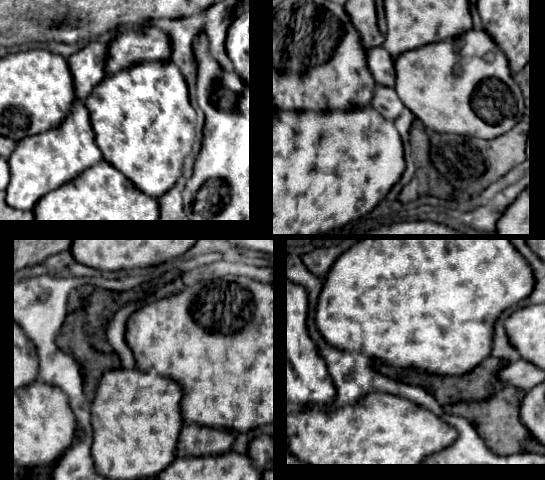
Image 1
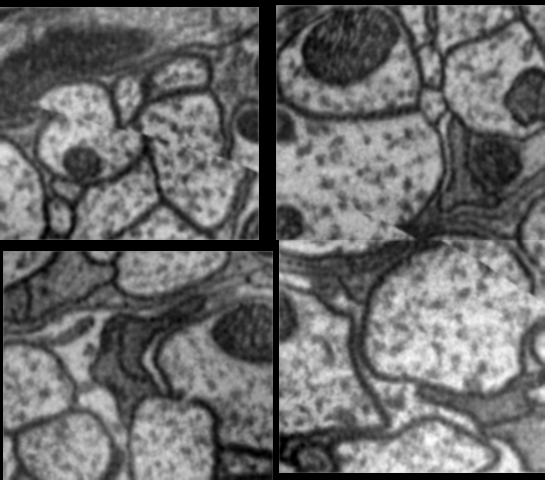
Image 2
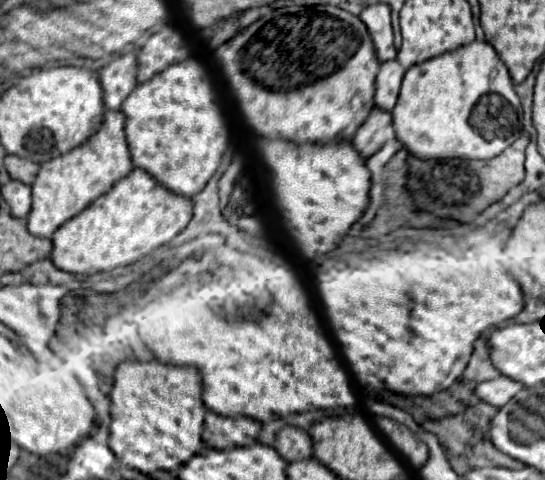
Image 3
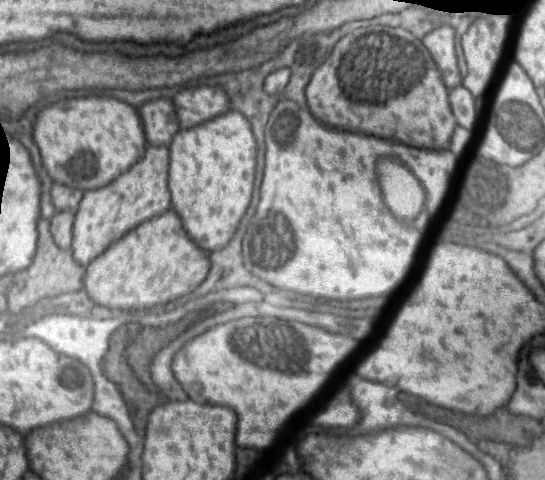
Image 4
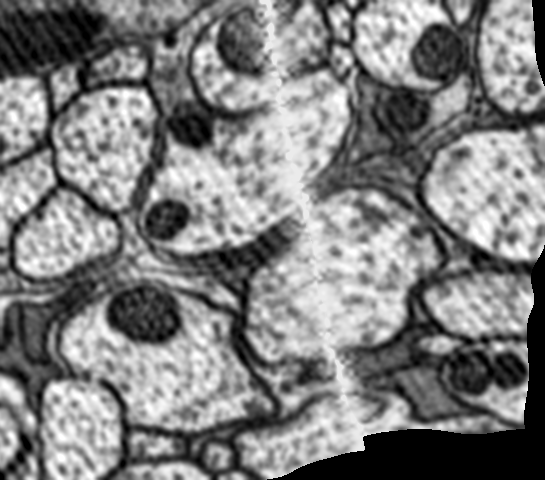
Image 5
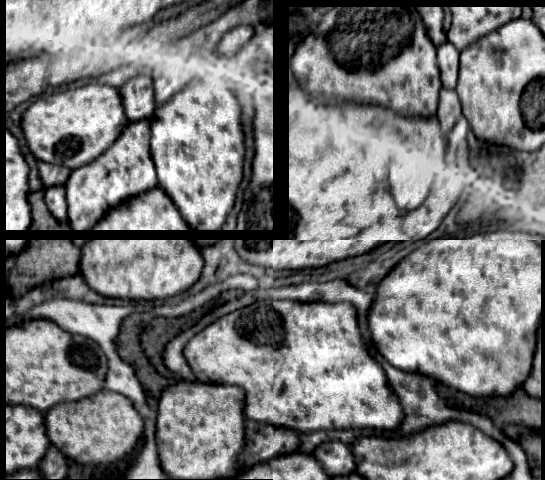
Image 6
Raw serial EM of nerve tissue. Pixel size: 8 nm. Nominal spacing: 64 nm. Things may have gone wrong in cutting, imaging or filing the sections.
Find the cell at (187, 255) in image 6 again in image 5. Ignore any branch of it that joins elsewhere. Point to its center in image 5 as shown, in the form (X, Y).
(71, 231)

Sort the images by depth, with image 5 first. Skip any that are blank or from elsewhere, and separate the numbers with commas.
5, 2, 1, 3, 4, 6

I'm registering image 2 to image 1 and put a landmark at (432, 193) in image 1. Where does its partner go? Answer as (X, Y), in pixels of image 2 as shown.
(465, 200)

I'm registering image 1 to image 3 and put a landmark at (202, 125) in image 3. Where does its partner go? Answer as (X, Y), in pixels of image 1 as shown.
(163, 131)

